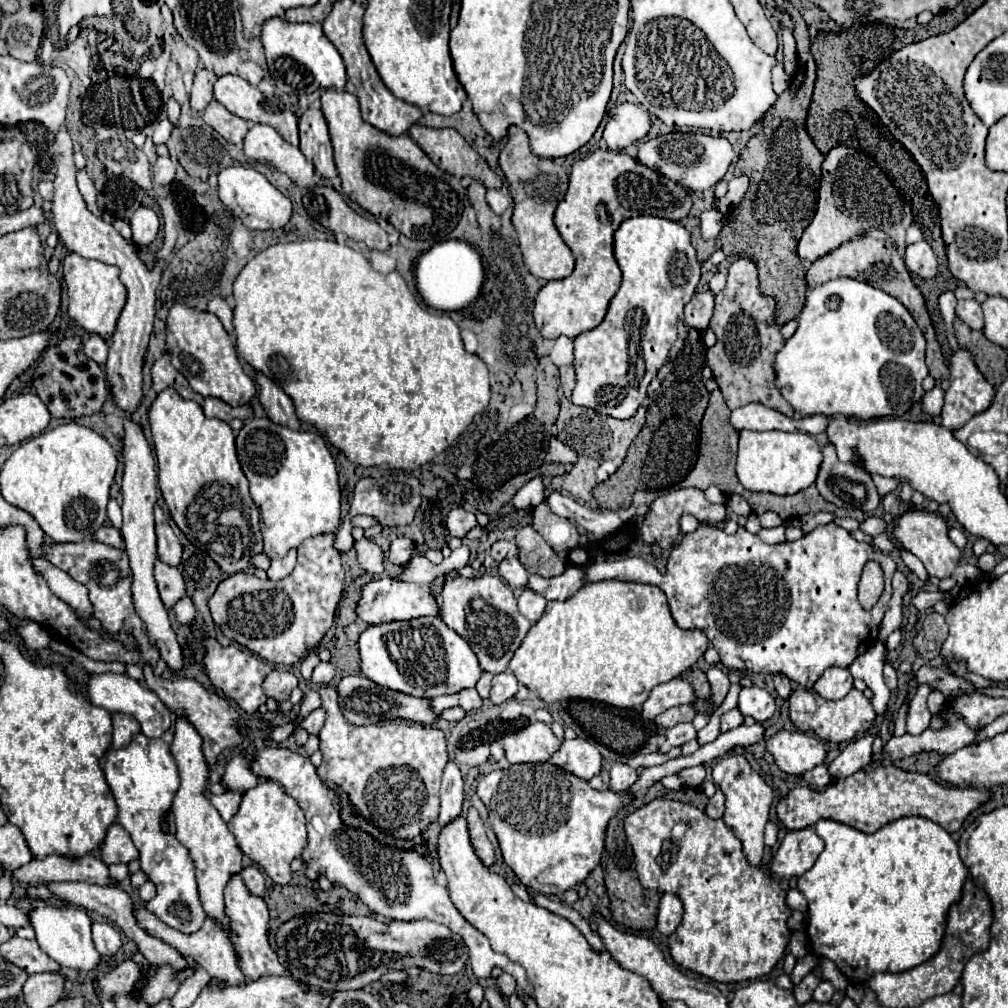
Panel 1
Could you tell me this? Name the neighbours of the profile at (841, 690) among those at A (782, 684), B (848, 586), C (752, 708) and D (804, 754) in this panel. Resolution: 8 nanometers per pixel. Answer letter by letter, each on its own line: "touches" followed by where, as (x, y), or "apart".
A: apart
B: touches (827, 669)
C: apart
D: apart

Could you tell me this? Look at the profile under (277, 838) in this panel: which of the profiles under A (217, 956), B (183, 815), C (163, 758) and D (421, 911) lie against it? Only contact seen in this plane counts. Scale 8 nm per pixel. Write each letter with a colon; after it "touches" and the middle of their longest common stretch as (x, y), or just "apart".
A: apart
B: touches (234, 838)
C: apart
D: touches (297, 805)

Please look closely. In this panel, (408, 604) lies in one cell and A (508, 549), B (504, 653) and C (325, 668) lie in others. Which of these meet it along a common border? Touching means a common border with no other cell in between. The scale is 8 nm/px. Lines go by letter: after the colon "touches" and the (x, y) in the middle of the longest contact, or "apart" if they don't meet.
A: apart
B: touches (438, 606)
C: apart

